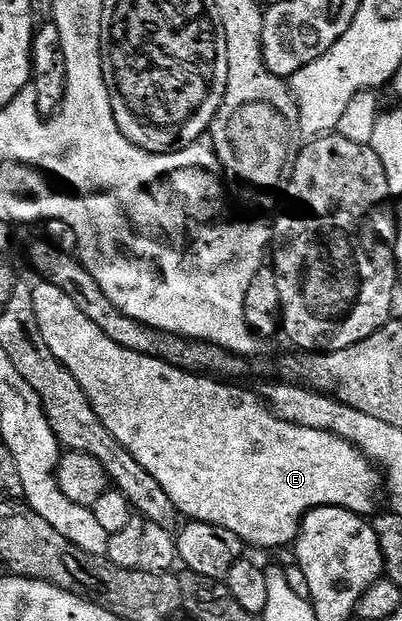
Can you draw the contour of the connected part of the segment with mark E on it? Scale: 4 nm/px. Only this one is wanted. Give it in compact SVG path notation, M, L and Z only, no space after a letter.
M38 283L33 286L33 291L32 303L36 307L36 323L40 327L40 335L44 335L44 343L48 343L52 355L56 355L56 359L60 359L60 363L68 367L68 371L72 371L84 395L88 395L88 403L92 403L92 411L96 411L100 423L104 423L104 427L112 431L112 435L124 446L128 455L132 455L132 459L136 459L136 463L140 463L140 467L144 467L144 471L148 471L148 475L152 475L152 479L156 479L156 483L164 487L168 499L172 499L172 503L183 518L191 522L203 521L212 523L216 527L224 527L224 531L232 531L232 535L239 537L247 546L255 545L258 549L277 551L293 546L302 526L302 520L314 509L340 507L363 515L375 512L374 496L380 493L380 473L363 455L361 449L357 449L352 443L340 439L335 433L316 431L312 427L300 427L296 423L288 423L280 419L270 412L255 392L252 394L246 389L237 389L234 386L237 384L223 383L209 375L189 373L155 357L128 351L128 347L120 347L120 343L112 343L112 339L108 339L108 335L104 335L104 331L100 331L100 327L96 327L96 323L92 323L92 319L88 319L88 315L84 315L84 311L80 311L80 307L76 307L76 303L72 303L72 299L68 299L68 295L60 291L60 287Z

